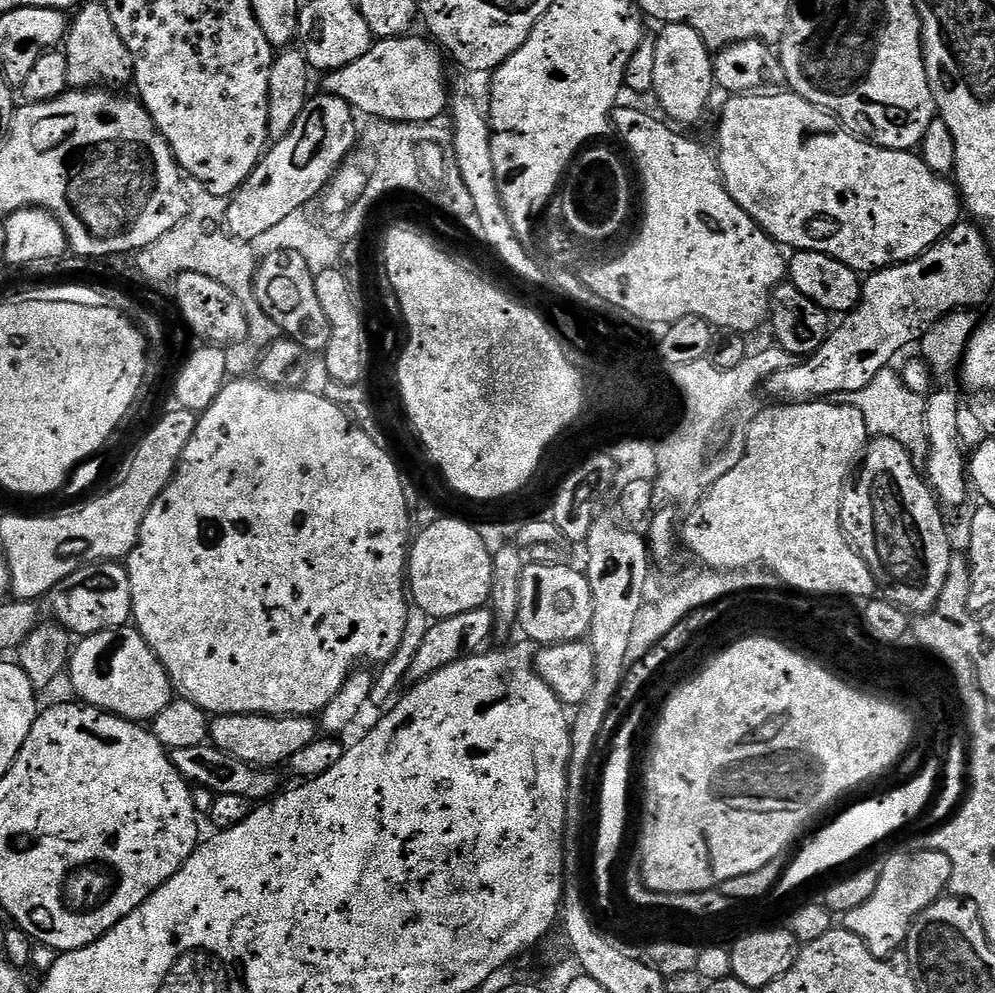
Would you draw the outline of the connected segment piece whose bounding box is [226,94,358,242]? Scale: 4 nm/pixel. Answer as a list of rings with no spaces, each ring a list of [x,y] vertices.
[[[327,94],[313,95],[308,107],[300,115],[300,121],[290,130],[286,138],[275,141],[260,160],[260,165],[250,174],[250,178],[239,188],[236,195],[228,200],[227,230],[236,240],[247,242],[263,234],[272,226],[282,222],[288,215],[300,209],[307,209],[312,199],[319,197],[335,176],[340,165],[349,159],[356,144],[357,113],[342,98]]]

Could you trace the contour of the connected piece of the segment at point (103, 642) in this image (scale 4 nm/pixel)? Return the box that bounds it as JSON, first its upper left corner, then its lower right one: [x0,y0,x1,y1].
[66,626,174,722]

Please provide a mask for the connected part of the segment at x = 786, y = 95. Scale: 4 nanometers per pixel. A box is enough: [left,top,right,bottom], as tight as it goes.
[716,90,962,274]

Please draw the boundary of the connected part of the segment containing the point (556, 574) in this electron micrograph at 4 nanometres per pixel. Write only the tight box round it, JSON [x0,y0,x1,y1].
[518,562,594,646]

